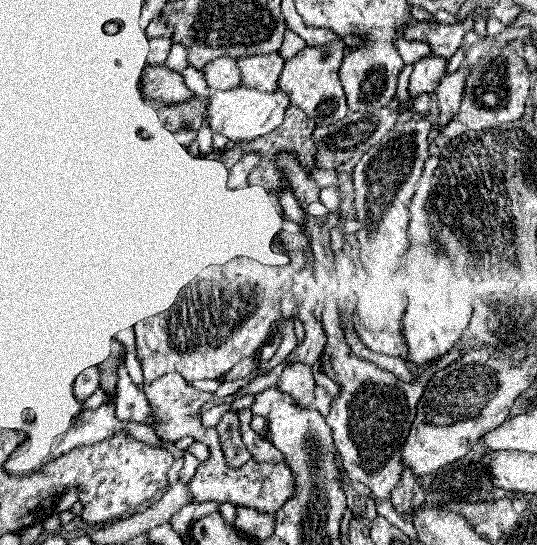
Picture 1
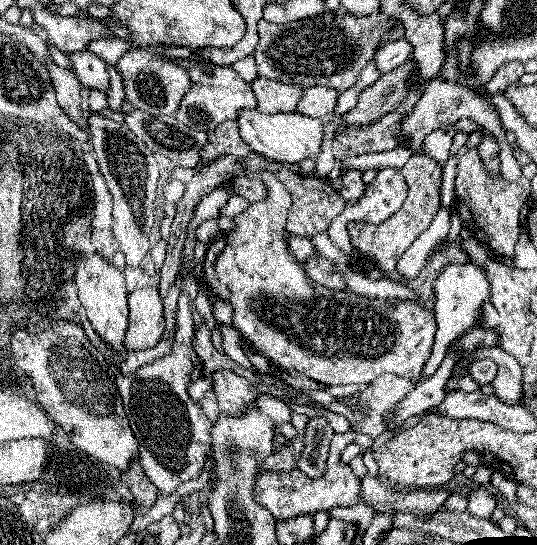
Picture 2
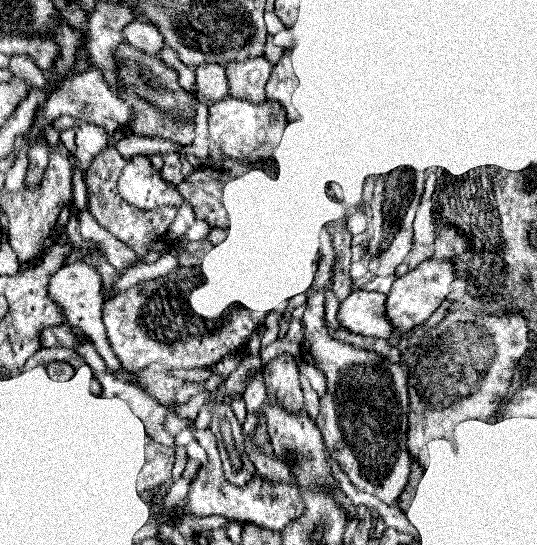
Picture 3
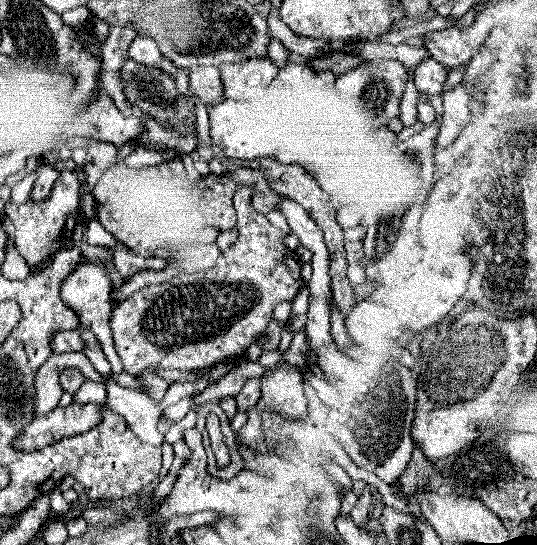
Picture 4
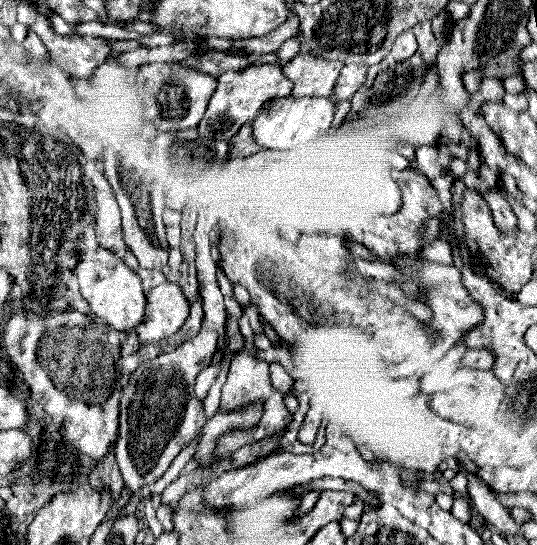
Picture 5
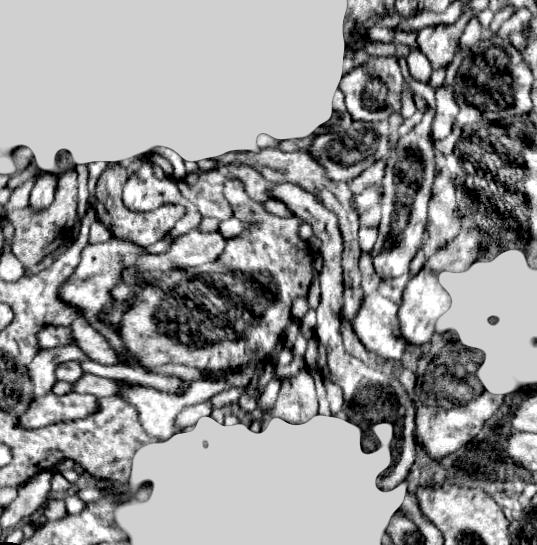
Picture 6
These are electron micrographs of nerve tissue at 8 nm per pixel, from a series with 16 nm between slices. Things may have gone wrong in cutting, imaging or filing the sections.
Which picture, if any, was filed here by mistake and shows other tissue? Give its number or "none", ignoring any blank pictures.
none

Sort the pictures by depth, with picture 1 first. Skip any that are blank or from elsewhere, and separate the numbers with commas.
1, 2, 3, 4, 5, 6

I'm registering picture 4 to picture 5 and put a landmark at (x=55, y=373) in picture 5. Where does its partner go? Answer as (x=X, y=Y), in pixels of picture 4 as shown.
(x=488, y=374)

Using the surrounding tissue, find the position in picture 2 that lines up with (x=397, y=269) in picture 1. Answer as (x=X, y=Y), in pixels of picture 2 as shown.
(x=120, y=251)

